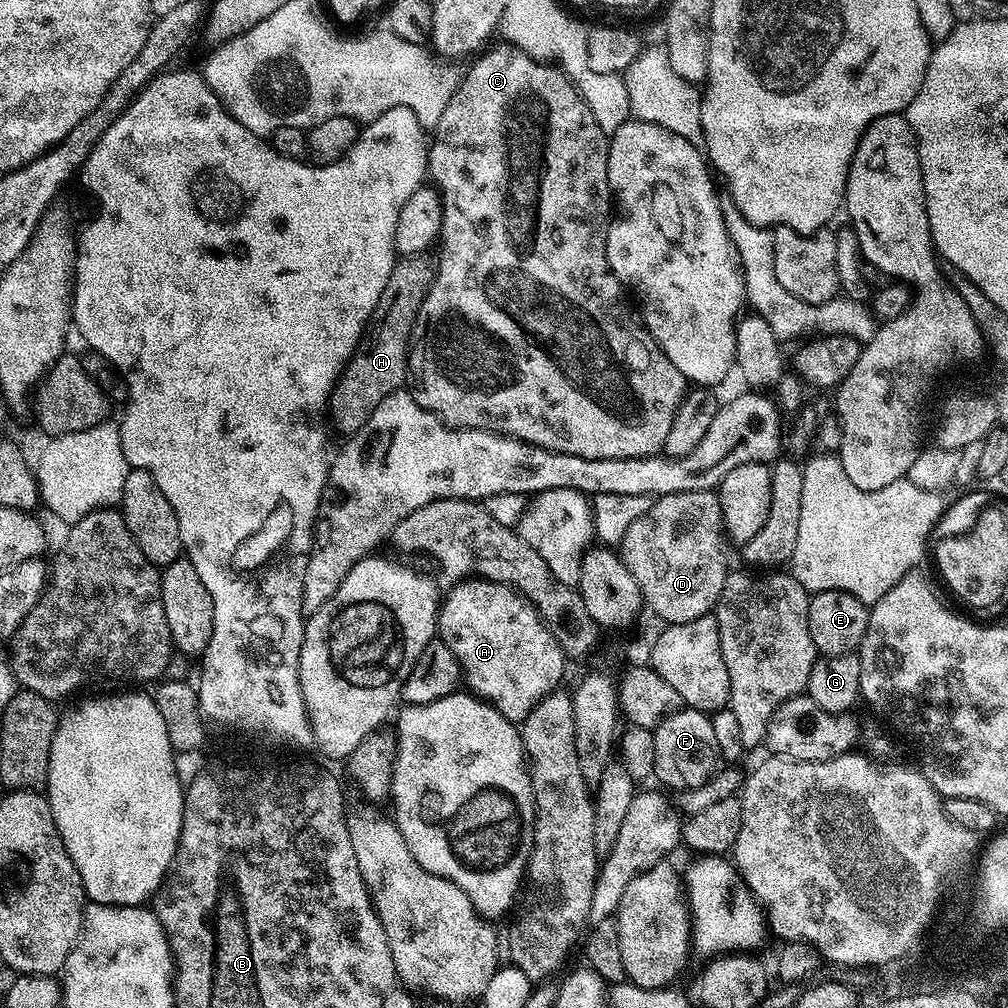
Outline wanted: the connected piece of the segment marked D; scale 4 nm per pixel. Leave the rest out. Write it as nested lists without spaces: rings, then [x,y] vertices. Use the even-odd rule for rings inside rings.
[[[715,491],[671,492],[668,496],[653,499],[646,515],[638,517],[630,530],[626,530],[618,545],[618,555],[630,574],[634,574],[634,582],[638,582],[645,605],[649,609],[652,607],[653,614],[664,620],[665,625],[681,624],[694,622],[694,618],[707,616],[715,609],[726,575],[724,544],[726,538],[722,533],[720,497]]]

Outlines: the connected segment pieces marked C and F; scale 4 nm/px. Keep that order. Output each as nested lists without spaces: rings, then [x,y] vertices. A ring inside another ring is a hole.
[[[503,47],[486,53],[462,76],[450,102],[446,102],[446,110],[442,110],[442,118],[436,123],[436,137],[433,135],[430,140],[428,171],[431,179],[436,179],[434,184],[444,206],[444,221],[440,223],[438,237],[439,243],[444,243],[444,249],[438,255],[436,277],[422,302],[422,310],[412,332],[412,347],[408,354],[412,397],[418,406],[434,413],[450,428],[495,432],[522,440],[525,444],[537,444],[552,452],[565,452],[578,458],[625,460],[655,456],[663,449],[666,434],[670,434],[676,412],[685,400],[686,381],[678,366],[666,358],[659,342],[649,334],[641,313],[632,312],[624,297],[625,285],[614,275],[606,258],[608,230],[614,216],[614,193],[608,185],[609,137],[602,126],[598,126],[590,106],[575,84],[559,67],[527,56],[519,48]]]
[[[687,706],[673,710],[656,725],[652,737],[654,776],[665,784],[665,789],[685,790],[702,786],[717,771],[718,753],[714,742],[714,726],[709,713]]]

